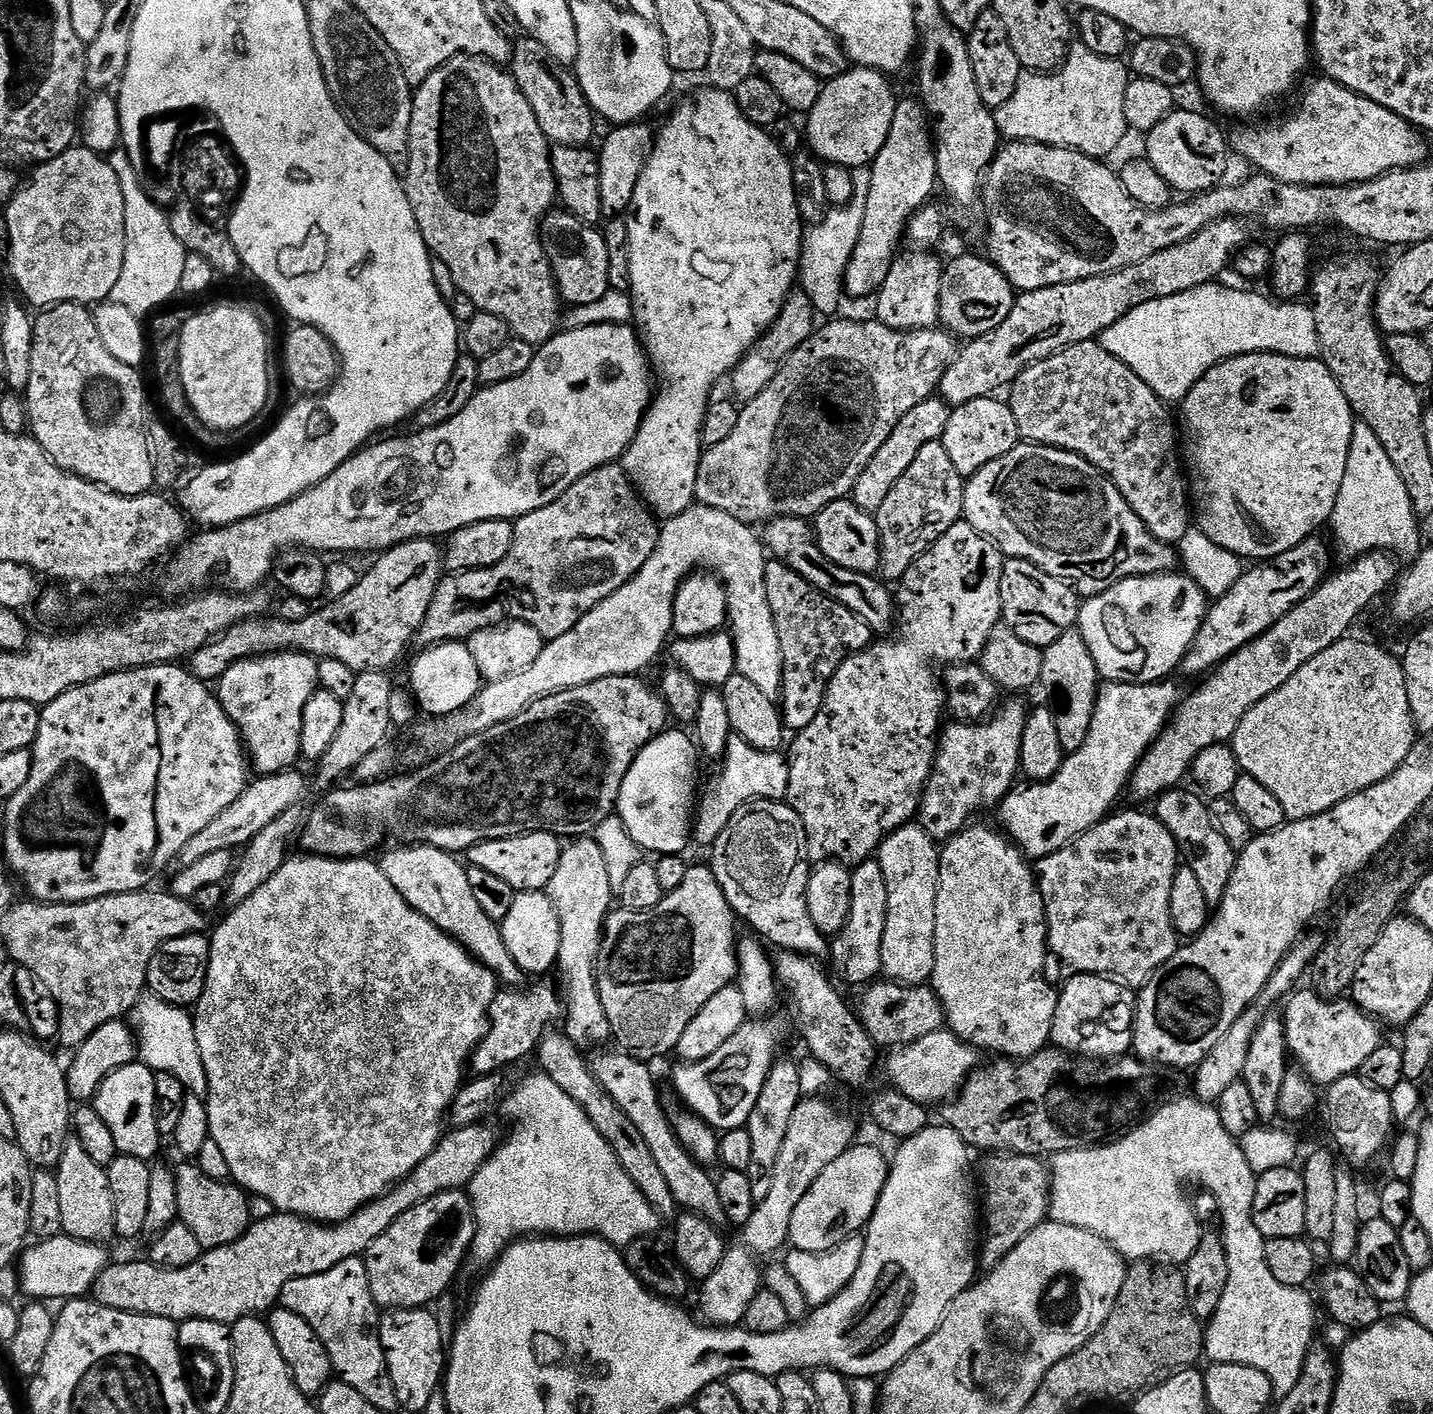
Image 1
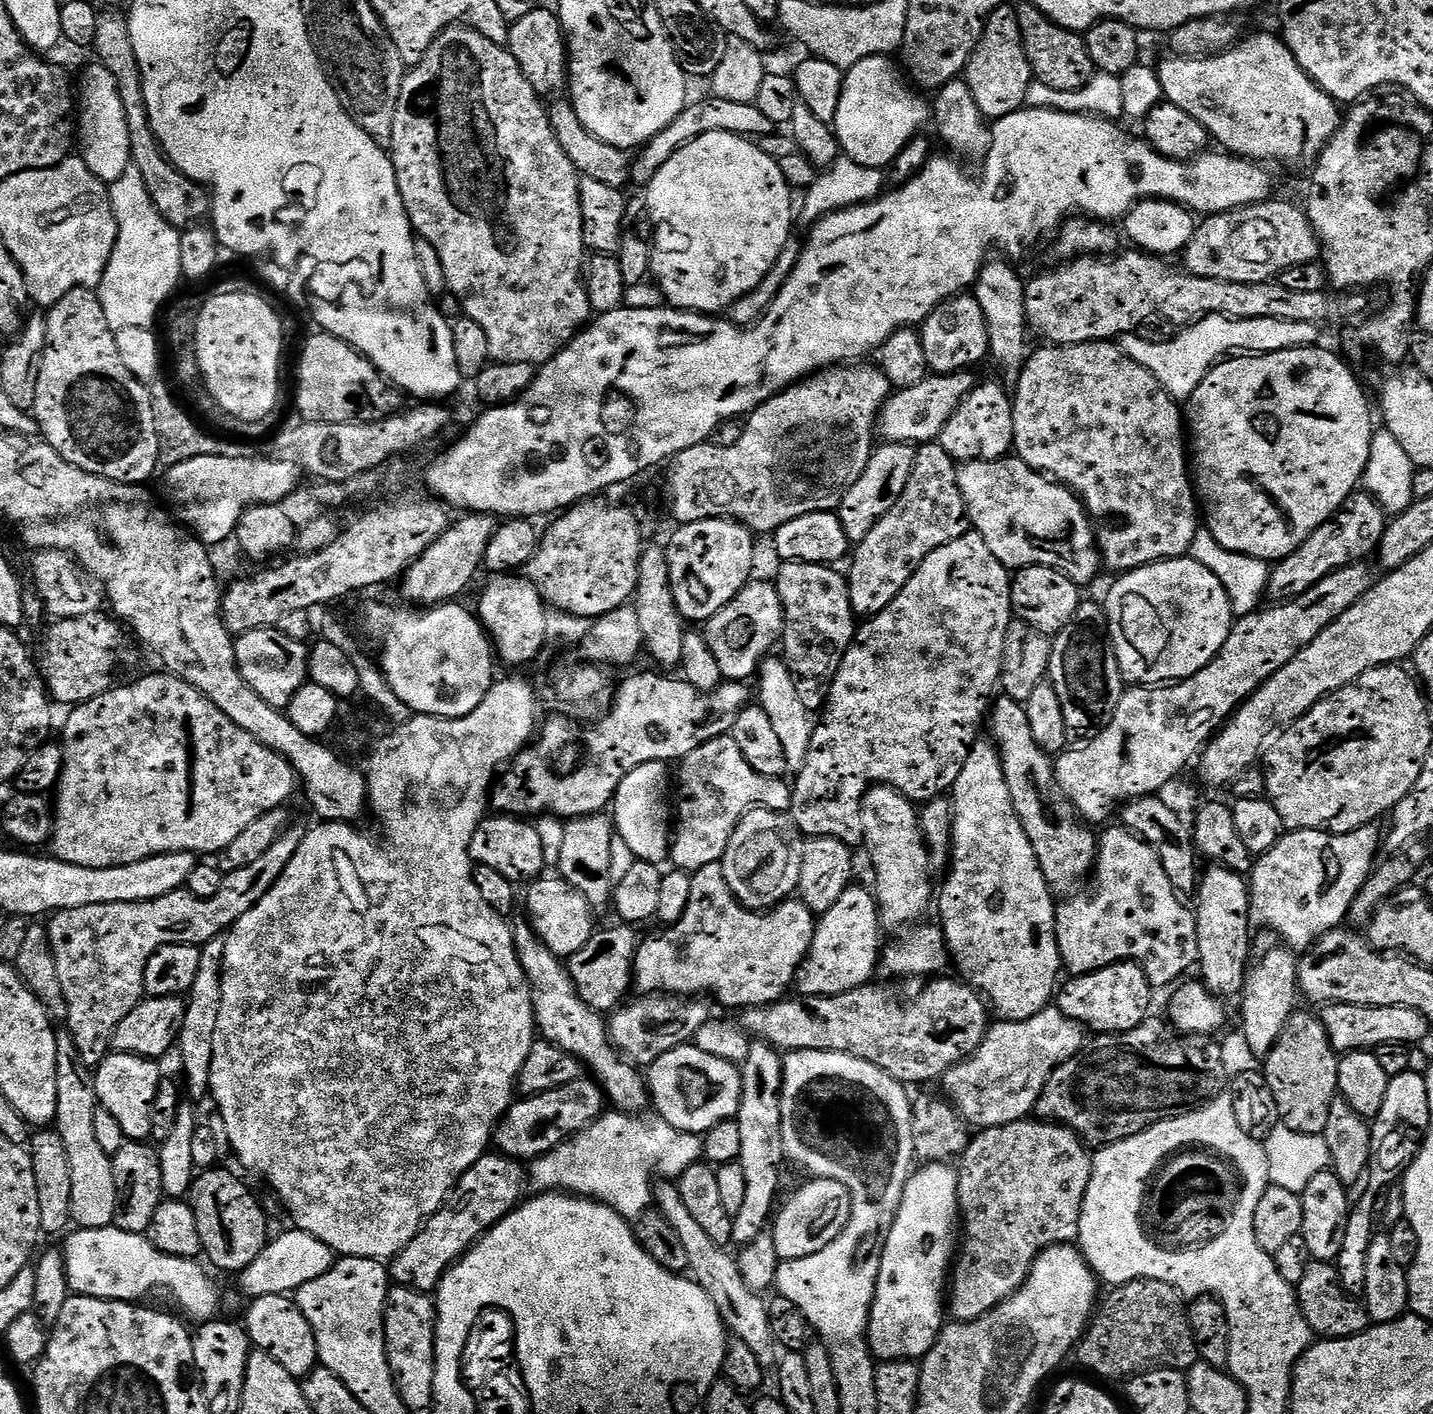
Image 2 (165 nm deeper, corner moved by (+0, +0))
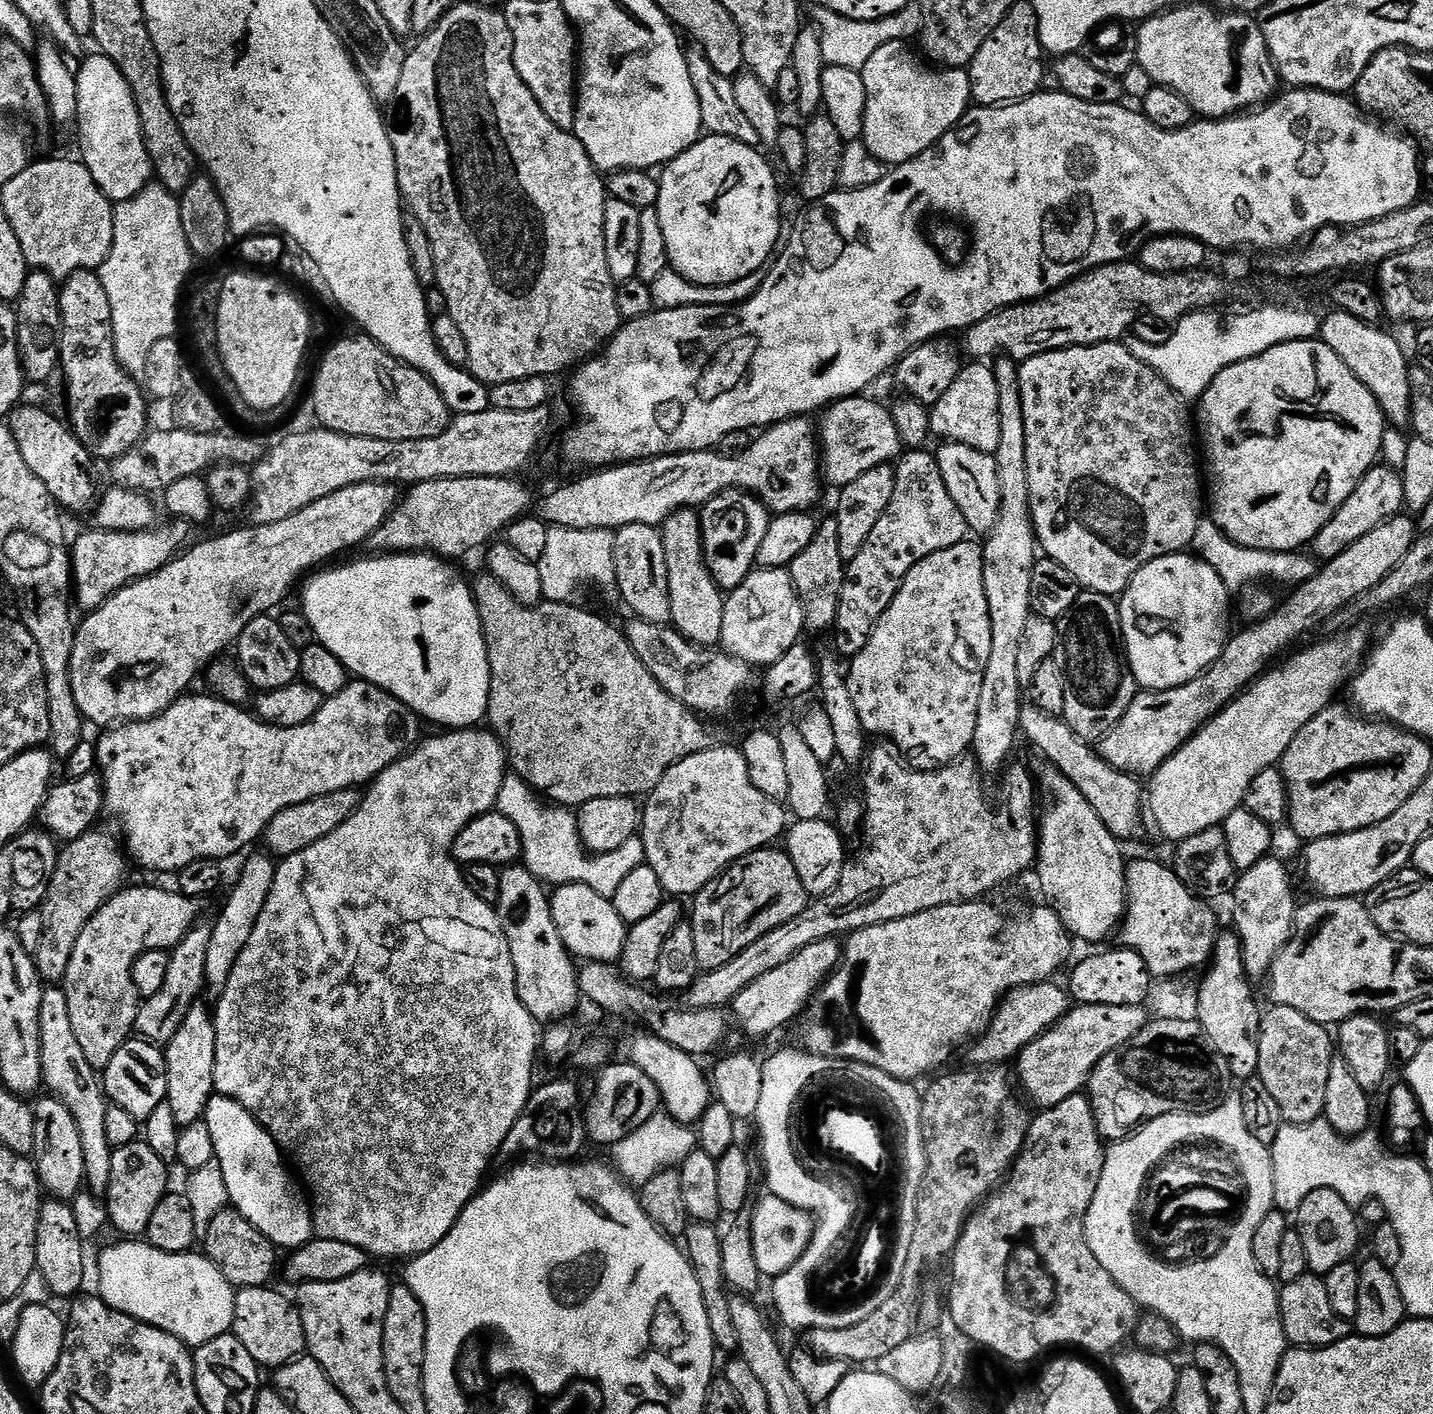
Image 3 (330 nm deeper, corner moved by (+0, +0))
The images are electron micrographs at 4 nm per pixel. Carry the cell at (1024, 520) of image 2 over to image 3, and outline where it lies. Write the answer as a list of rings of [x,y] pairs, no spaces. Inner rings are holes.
[[[944,442],[939,446],[941,448],[935,449],[934,452],[938,462],[938,470],[942,470],[942,482],[946,482],[946,490],[950,490],[950,498],[954,498],[954,503],[958,506],[958,510],[962,510],[962,518],[966,518],[969,529],[973,533],[981,532],[981,534],[987,534],[991,532],[1000,513],[1000,487],[998,486],[995,455],[979,452],[965,444]]]

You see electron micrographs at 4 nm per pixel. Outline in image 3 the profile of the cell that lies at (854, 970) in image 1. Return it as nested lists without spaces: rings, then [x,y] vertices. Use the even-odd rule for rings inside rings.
[[[839,939],[819,940],[794,954],[790,962],[782,962],[782,966],[770,970],[770,974],[762,974],[762,978],[754,978],[742,994],[733,998],[730,1005],[730,1016],[748,1036],[768,1036],[788,1023],[795,1021],[808,1007],[809,1000],[825,980],[836,971],[842,955],[842,944]]]

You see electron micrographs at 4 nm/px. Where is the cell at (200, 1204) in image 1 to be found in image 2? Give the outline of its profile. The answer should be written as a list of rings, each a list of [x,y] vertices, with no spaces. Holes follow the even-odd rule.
[[[223,1166],[201,1171],[193,1179],[190,1189],[190,1203],[194,1218],[198,1220],[198,1234],[202,1238],[202,1252],[213,1269],[239,1274],[262,1254],[270,1239],[268,1216],[256,1196]]]

